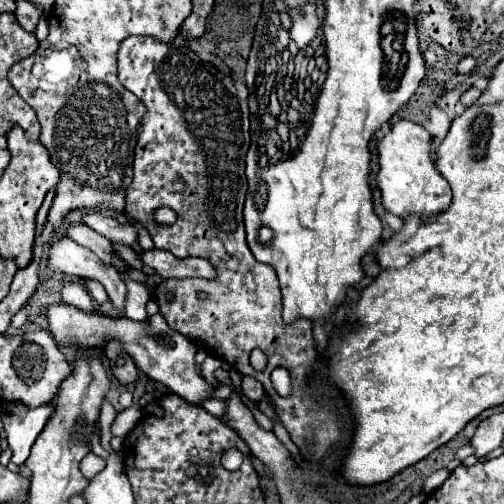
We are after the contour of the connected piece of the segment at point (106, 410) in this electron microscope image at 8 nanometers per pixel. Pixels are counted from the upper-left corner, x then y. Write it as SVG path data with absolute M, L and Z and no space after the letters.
M105 400L101 407L101 413L99 417L100 433L101 433L101 445L109 453L115 453L110 445L110 441L113 437L111 434L111 425L117 416L117 412L114 407Z

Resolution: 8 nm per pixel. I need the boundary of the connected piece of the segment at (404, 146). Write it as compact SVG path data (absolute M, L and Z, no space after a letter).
M397 121L383 139L375 141L379 153L379 171L375 183L381 189L383 207L397 217L437 215L451 203L449 183L439 175L439 171L435 171L429 143L431 135L421 125L411 121Z

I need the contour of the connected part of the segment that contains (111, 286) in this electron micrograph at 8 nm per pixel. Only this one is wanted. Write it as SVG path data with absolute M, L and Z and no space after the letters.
M61 237L49 245L47 269L53 273L65 273L75 277L97 279L105 289L109 299L117 309L125 307L125 283L119 279L119 273L97 255L91 255L85 247L77 245L69 237Z

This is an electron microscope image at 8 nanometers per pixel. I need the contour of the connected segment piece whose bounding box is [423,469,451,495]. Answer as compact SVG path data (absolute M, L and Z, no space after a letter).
M439 469L439 471L431 473L431 475L425 479L425 483L423 483L423 493L425 493L425 495L433 493L439 485L443 485L443 481L445 481L449 475L451 475L449 469Z

